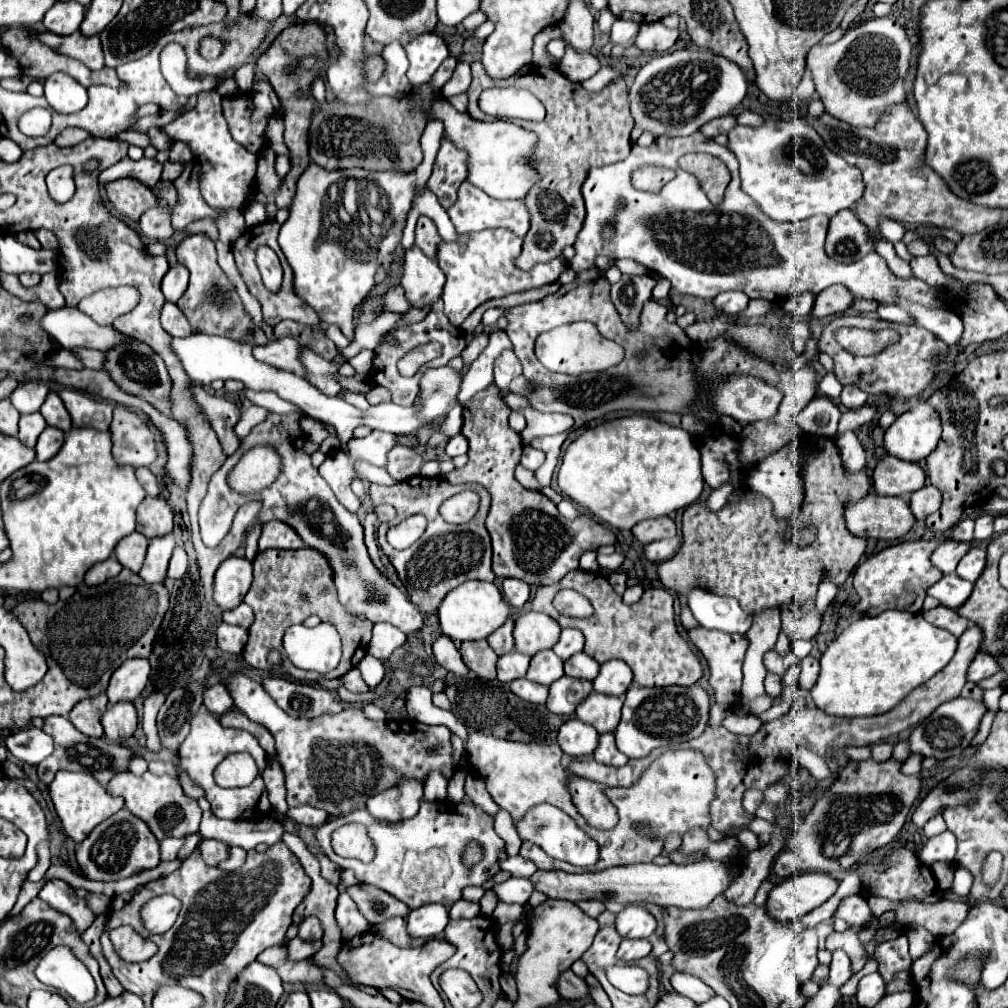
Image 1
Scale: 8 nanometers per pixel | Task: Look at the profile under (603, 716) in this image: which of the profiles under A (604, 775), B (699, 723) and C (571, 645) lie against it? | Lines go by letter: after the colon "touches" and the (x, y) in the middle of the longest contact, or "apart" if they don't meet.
A: apart
B: touches (621, 714)
C: apart

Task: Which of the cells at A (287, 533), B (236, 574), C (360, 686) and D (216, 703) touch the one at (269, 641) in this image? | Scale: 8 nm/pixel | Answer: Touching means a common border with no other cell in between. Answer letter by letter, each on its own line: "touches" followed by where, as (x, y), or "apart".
A: touches (280, 548)
B: touches (250, 583)
C: touches (348, 670)
D: apart

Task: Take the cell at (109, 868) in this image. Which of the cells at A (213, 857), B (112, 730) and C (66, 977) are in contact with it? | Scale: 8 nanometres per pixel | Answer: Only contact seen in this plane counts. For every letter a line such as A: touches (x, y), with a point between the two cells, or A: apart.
A: apart
B: apart
C: apart

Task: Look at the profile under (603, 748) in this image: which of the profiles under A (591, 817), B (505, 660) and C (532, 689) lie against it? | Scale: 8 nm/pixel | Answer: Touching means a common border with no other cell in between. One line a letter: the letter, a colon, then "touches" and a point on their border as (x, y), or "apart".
A: apart
B: apart
C: apart

